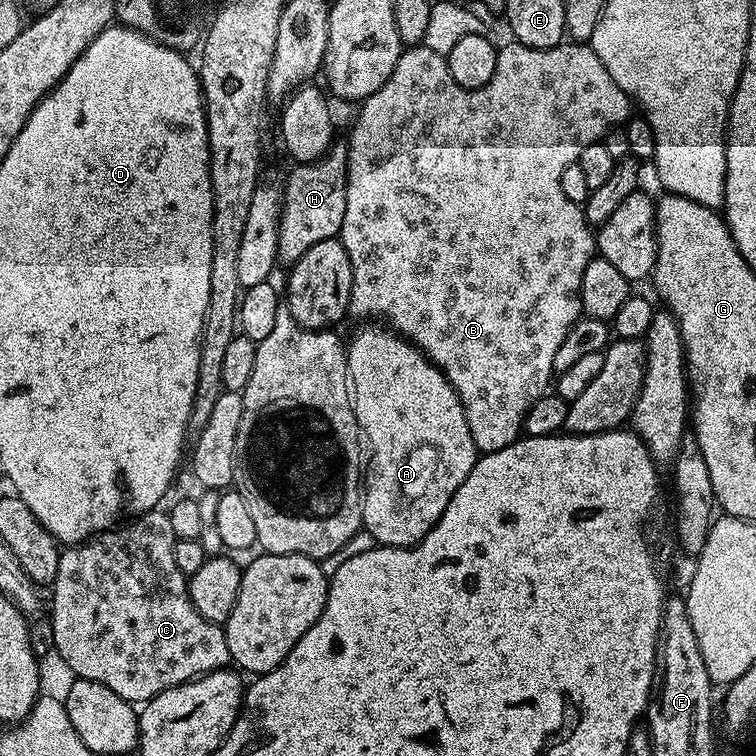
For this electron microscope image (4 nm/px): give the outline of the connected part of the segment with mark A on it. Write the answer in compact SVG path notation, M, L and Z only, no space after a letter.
M364 326L361 328L364 329L352 341L350 339L347 341L346 351L348 353L348 378L354 389L352 406L356 410L356 421L360 423L361 433L366 437L367 447L368 444L372 447L372 469L369 472L367 469L366 483L362 488L364 498L363 527L370 534L374 534L377 545L389 548L406 548L409 544L417 544L442 518L450 498L454 498L458 486L462 486L462 482L466 482L470 470L476 465L478 459L476 443L470 434L470 426L466 422L466 410L462 406L459 394L456 393L449 380L428 361L428 357L416 345L393 331L391 327Z

